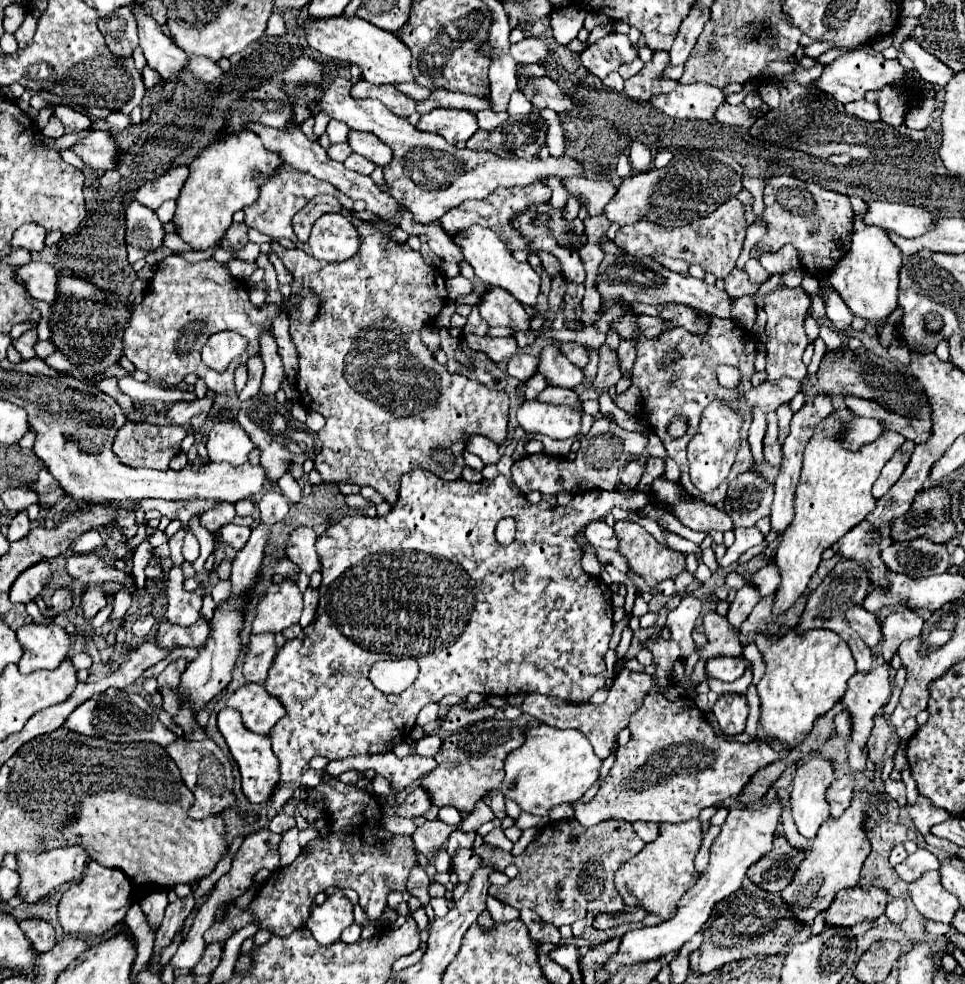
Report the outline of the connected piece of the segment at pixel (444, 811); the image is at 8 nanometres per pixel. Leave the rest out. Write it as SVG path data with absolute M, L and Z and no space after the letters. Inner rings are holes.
M445 806L439 810L438 819L449 825L457 825L460 820L460 812L452 806Z

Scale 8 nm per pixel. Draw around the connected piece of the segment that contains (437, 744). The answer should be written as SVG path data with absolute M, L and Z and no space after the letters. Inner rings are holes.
M423 736L415 744L415 752L419 756L435 756L437 750L441 748L441 744L443 744L443 740L439 736Z

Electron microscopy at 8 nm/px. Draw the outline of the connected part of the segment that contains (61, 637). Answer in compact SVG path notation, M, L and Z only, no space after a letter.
M55 622L51 624L27 624L17 630L23 656L19 660L21 674L29 674L41 668L57 668L69 652L69 634Z

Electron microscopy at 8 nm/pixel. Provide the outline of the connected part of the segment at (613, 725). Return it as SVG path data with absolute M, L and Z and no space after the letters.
M623 670L614 678L613 684L608 691L608 697L603 704L595 706L595 704L567 704L559 698L551 696L541 696L541 694L527 694L521 710L529 716L533 716L543 724L555 726L555 728L575 728L581 730L587 740L591 742L595 754L599 758L607 758L611 754L611 748L615 744L617 732L623 730L629 722L629 716L641 706L647 690L651 686L651 676L649 674L637 674L637 672L629 672Z

